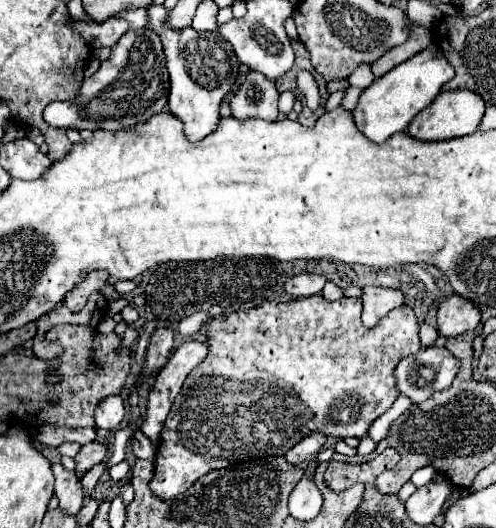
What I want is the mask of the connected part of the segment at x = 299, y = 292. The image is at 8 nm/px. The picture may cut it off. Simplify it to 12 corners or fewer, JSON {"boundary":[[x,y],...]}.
{"boundary":[[302,273],[284,289],[294,299],[322,293],[326,277]]}

